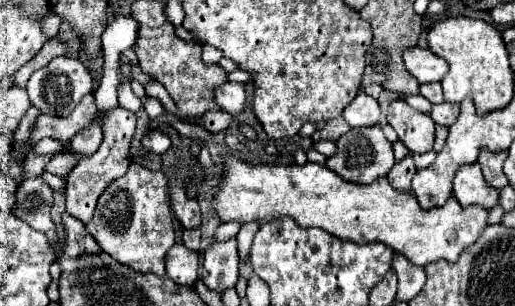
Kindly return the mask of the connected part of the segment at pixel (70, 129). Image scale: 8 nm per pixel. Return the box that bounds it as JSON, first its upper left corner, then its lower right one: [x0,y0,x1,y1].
[32,94,94,144]

